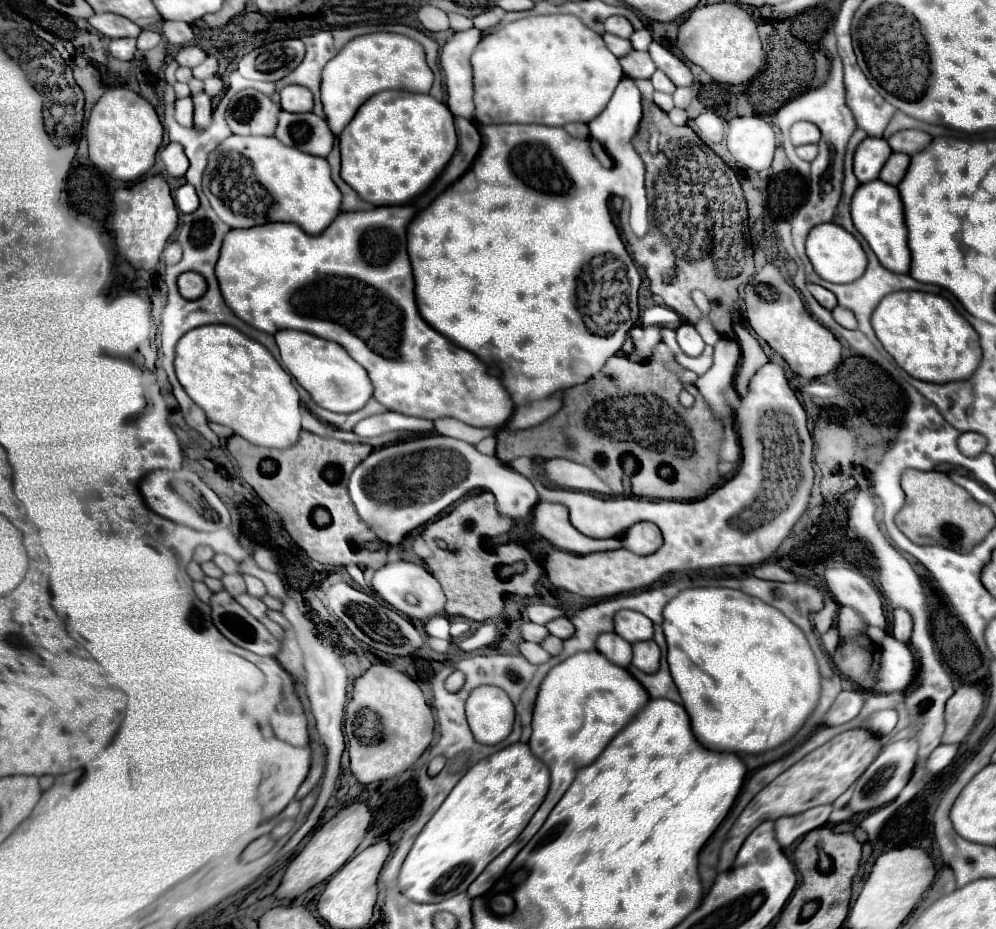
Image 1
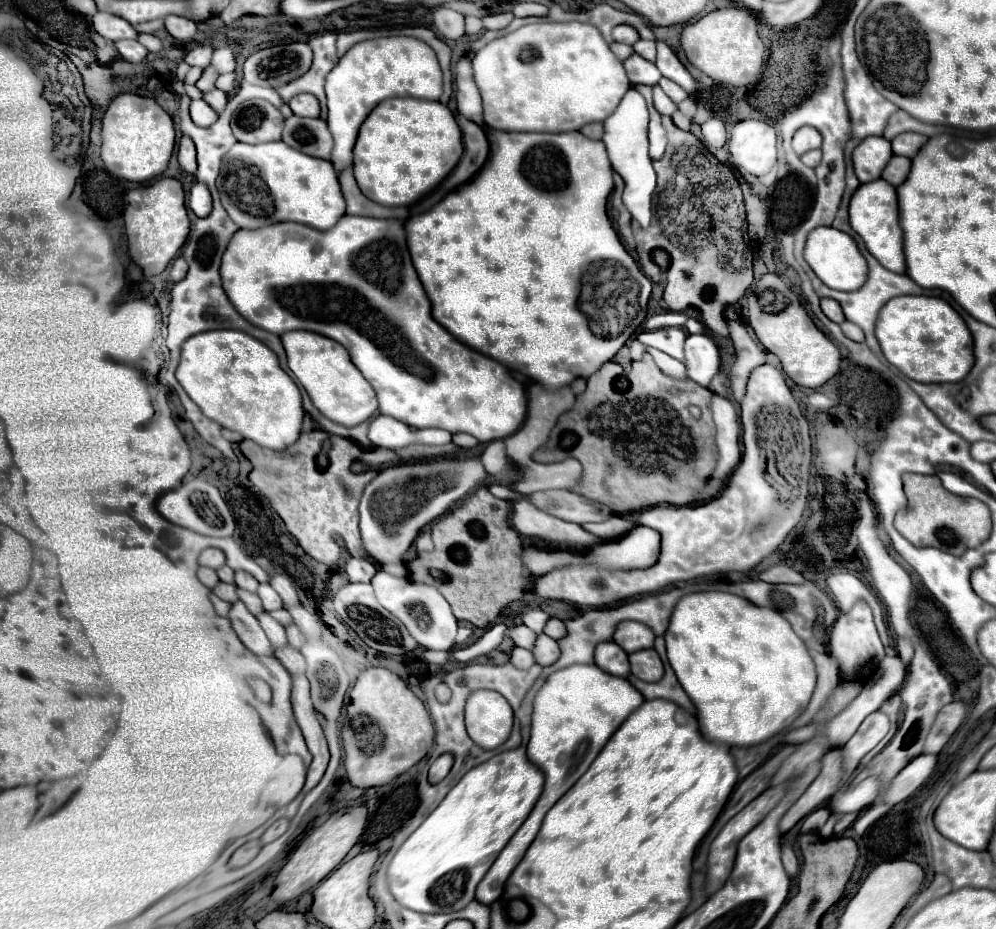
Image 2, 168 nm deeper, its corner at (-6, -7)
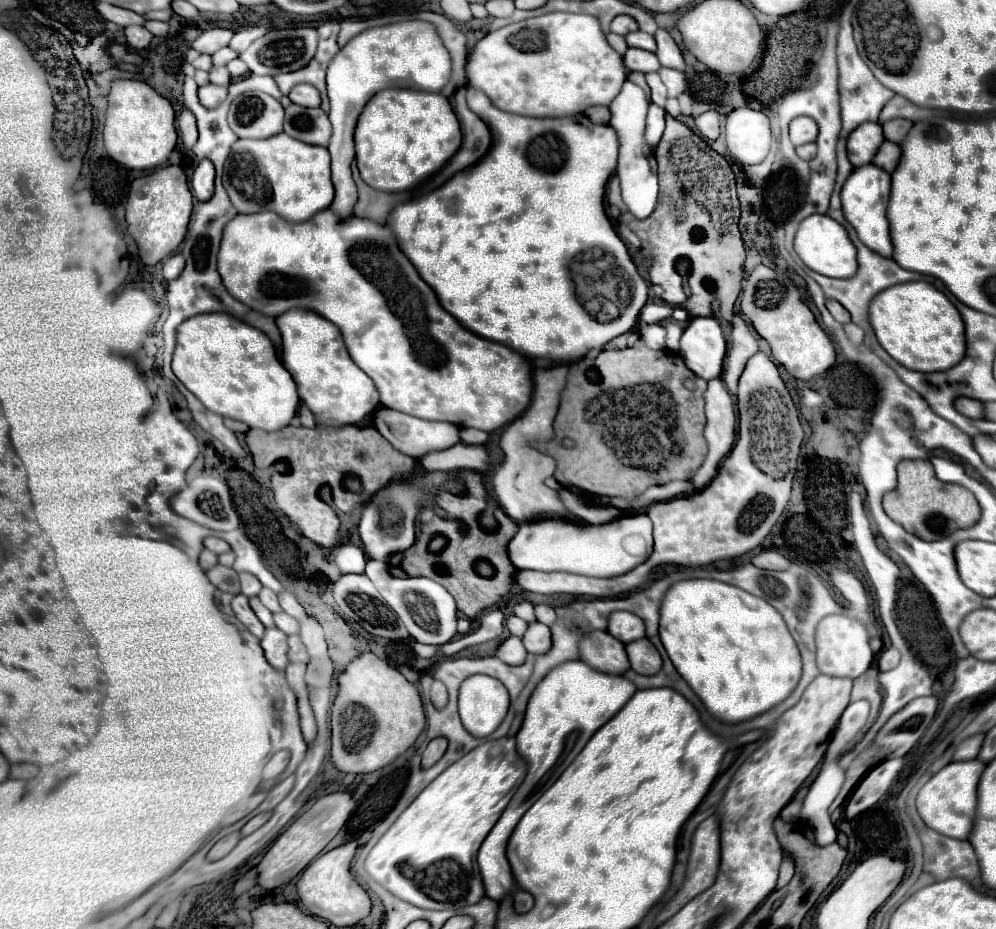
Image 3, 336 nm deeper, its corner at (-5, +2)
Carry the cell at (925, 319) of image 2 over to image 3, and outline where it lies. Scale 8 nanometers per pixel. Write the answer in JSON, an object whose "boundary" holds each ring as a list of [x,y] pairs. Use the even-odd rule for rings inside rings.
{"boundary":[[[906,282],[882,290],[870,304],[870,324],[882,348],[910,370],[950,370],[966,354],[966,336],[960,312],[940,290],[926,282]]]}

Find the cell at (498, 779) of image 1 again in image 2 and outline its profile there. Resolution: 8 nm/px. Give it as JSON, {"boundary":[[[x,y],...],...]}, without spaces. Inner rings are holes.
{"boundary":[[[525,747],[497,753],[489,761],[469,769],[393,855],[387,867],[387,885],[395,901],[419,913],[453,913],[467,907],[475,899],[475,887],[483,879],[483,873],[487,873],[491,861],[499,855],[499,849],[507,845],[511,833],[519,829],[519,823],[527,819],[527,813],[531,813],[531,805],[539,799],[541,789],[543,773],[539,773],[539,767],[531,765],[525,755]]]}

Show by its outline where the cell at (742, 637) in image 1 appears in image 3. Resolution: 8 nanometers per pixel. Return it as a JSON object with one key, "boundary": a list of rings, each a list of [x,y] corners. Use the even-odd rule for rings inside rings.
{"boundary":[[[718,580],[674,584],[660,608],[662,644],[710,714],[728,724],[752,720],[784,702],[800,682],[802,656],[782,614],[766,600]]]}

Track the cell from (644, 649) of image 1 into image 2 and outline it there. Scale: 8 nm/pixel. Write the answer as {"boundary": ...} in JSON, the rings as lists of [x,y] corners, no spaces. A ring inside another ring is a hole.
{"boundary":[[[643,649],[631,653],[629,663],[631,663],[631,673],[641,681],[653,683],[663,677],[663,663],[655,649]]]}

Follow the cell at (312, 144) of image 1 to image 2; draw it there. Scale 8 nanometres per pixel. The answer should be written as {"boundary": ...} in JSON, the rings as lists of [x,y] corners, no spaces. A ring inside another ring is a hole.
{"boundary":[[[291,115],[285,119],[283,141],[305,155],[319,159],[329,159],[333,149],[333,137],[323,119],[303,119]]]}

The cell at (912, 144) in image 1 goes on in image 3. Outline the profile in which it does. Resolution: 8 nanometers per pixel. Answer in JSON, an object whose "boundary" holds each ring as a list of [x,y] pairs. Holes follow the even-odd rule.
{"boundary":[[[896,118],[896,120],[884,122],[882,128],[884,128],[884,136],[886,136],[886,140],[900,144],[900,142],[906,138],[906,132],[912,128],[912,122],[910,122],[910,120]]]}

